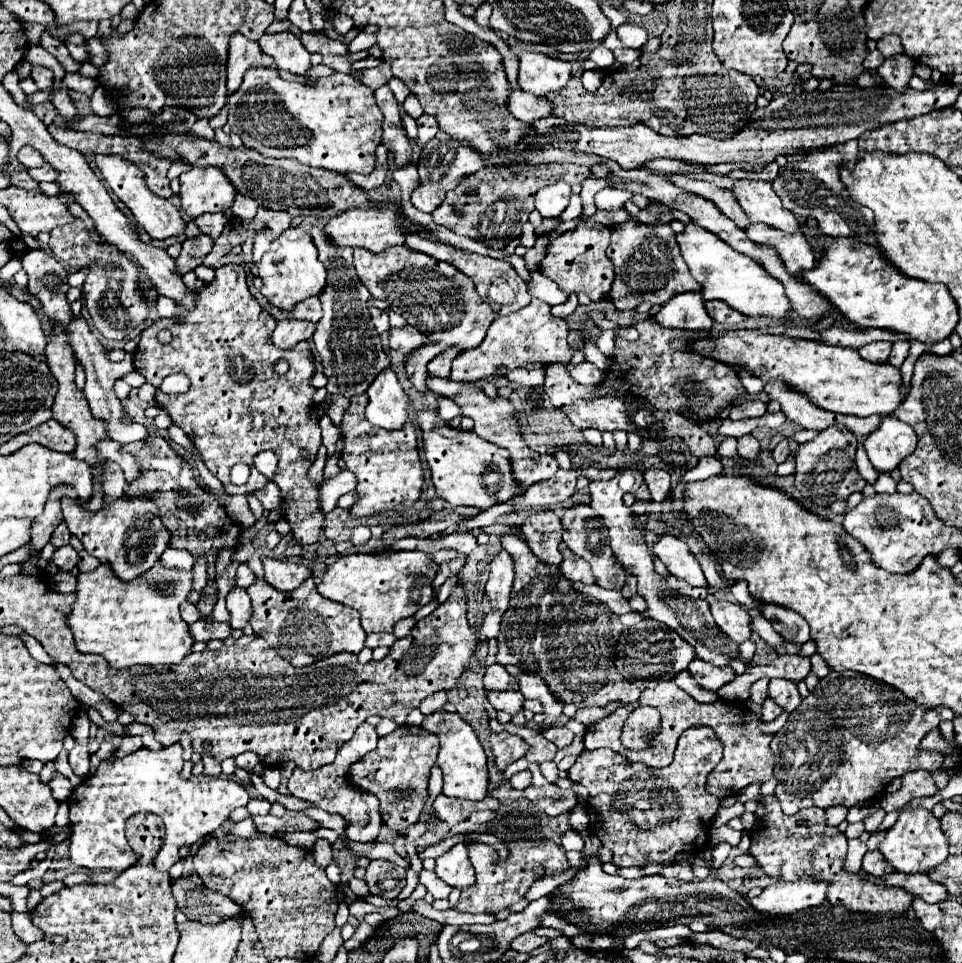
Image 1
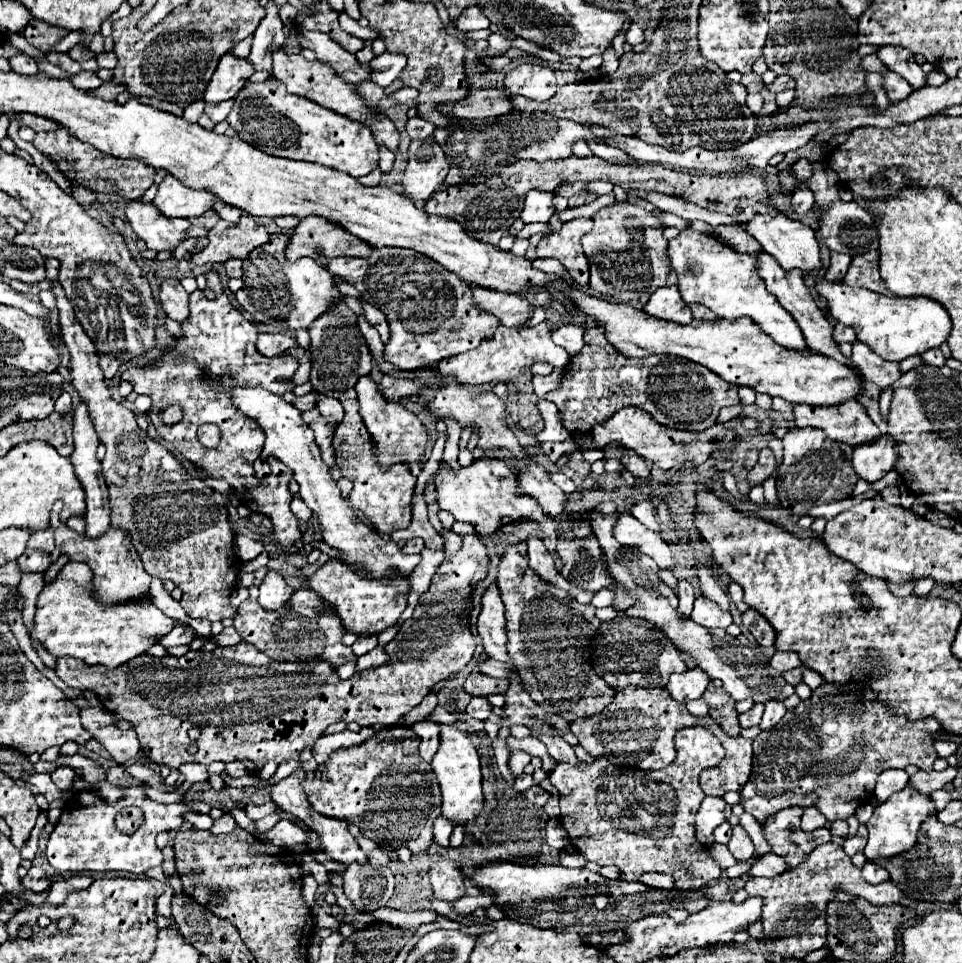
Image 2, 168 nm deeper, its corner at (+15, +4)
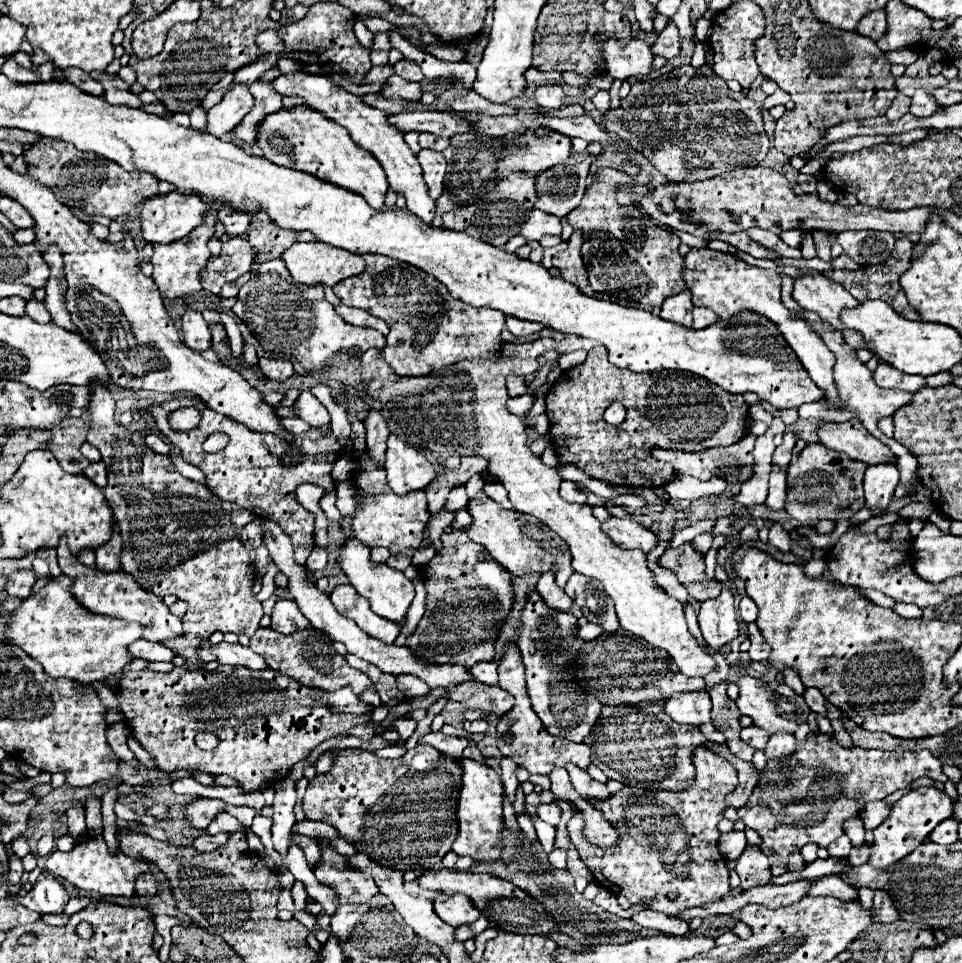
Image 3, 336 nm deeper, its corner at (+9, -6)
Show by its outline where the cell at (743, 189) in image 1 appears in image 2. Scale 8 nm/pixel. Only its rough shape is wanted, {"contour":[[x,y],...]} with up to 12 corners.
{"contour":[[756,214],[744,224],[784,270],[820,268],[816,232]]}

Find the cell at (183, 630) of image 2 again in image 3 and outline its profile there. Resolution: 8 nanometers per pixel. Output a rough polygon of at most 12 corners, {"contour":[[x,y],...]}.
{"contour":[[136,640],[130,656],[170,662],[174,652],[160,642]]}

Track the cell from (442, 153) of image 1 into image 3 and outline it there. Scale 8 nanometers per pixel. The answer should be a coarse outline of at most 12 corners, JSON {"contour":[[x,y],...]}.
{"contour":[[422,150],[418,162],[430,196],[444,190],[446,160],[434,150]]}

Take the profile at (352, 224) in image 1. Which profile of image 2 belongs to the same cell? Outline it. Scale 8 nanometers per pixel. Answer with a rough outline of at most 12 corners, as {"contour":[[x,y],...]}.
{"contour":[[304,218],[286,258],[368,256],[372,246],[348,230]]}

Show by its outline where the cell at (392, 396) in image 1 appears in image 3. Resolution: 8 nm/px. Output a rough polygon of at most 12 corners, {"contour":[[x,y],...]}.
{"contour":[[396,434],[384,470],[400,496],[436,478],[434,466]]}

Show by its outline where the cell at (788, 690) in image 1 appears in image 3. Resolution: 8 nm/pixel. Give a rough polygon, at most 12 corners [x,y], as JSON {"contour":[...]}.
{"contour":[[788,732],[770,736],[764,750],[768,760],[788,760],[796,738]]}

